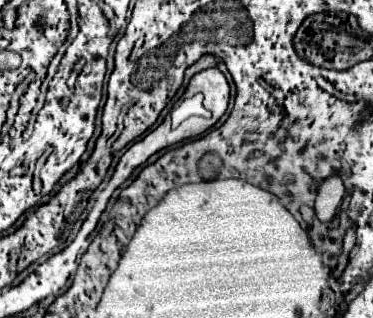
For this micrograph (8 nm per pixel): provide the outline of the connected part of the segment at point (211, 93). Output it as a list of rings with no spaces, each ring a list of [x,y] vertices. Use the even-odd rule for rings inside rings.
[[[211,67],[211,69],[199,71],[191,79],[191,83],[199,83],[199,91],[205,95],[203,105],[213,113],[209,127],[215,125],[215,121],[219,121],[219,117],[227,111],[227,105],[229,105],[229,83],[225,75],[217,67]]]

